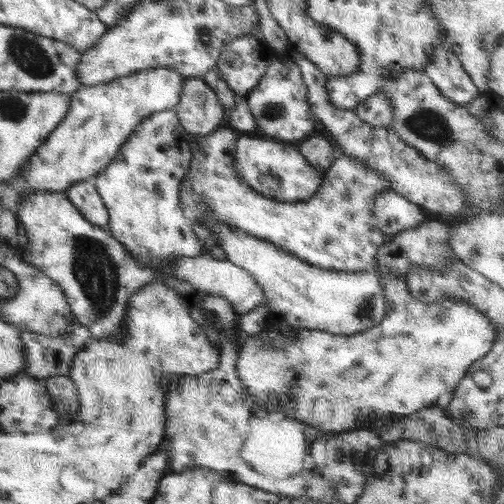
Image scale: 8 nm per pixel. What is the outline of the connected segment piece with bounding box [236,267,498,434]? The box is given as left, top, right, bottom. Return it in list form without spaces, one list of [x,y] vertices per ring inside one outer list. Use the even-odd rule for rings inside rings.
[[[384,267],[380,269],[380,282],[382,282],[382,286],[384,286],[387,314],[380,324],[364,332],[352,335],[340,335],[326,331],[298,329],[298,331],[294,331],[294,339],[277,341],[276,345],[268,345],[268,341],[266,341],[264,337],[244,337],[244,342],[237,358],[236,371],[238,377],[240,377],[240,381],[248,387],[248,393],[250,393],[250,399],[252,399],[254,406],[255,403],[259,403],[262,406],[266,405],[269,412],[278,411],[273,405],[276,404],[276,400],[286,400],[286,397],[288,397],[290,393],[293,393],[292,401],[287,407],[287,416],[293,416],[295,420],[304,422],[308,426],[310,433],[318,431],[318,433],[322,434],[339,434],[340,432],[349,432],[349,430],[361,428],[362,425],[373,424],[375,420],[381,420],[384,424],[390,422],[392,419],[396,420],[402,416],[409,416],[432,405],[445,392],[453,392],[456,386],[460,384],[460,380],[466,376],[468,368],[492,350],[494,342],[498,340],[496,333],[494,333],[494,327],[492,327],[490,319],[480,313],[472,303],[468,304],[468,301],[462,301],[462,299],[456,299],[456,297],[446,297],[444,301],[438,303],[416,301],[416,299],[410,295],[410,291],[408,291],[406,278],[407,275],[392,273],[392,271],[384,269]]]

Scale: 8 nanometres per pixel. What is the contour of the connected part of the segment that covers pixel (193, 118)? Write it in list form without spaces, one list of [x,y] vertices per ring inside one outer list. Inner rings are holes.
[[[186,76],[184,83],[182,83],[180,101],[178,101],[174,109],[184,130],[200,136],[210,134],[220,128],[225,111],[217,98],[217,94],[206,84],[206,81],[203,81],[198,76]]]

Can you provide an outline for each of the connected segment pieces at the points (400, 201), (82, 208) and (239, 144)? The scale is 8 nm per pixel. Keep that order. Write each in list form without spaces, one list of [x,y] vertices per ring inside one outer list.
[[[392,190],[378,194],[375,199],[374,225],[385,235],[392,237],[427,221],[420,207]]]
[[[92,180],[74,182],[65,191],[65,194],[72,205],[80,211],[80,214],[84,215],[84,218],[87,218],[92,224],[101,227],[109,224],[108,209],[98,195],[98,189]]]
[[[239,132],[234,150],[234,167],[236,173],[250,185],[260,191],[266,198],[272,198],[278,202],[306,201],[313,197],[324,180],[324,169],[314,167],[306,161],[306,157],[296,150],[288,147],[281,141],[263,140],[254,138]]]

